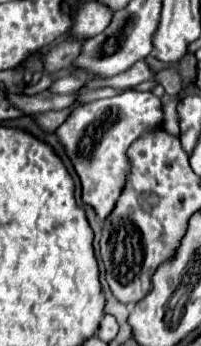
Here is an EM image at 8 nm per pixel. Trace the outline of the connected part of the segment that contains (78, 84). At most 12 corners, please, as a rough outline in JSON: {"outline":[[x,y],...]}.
{"outline":[[57,77],[49,91],[69,93],[83,87],[77,77]]}

